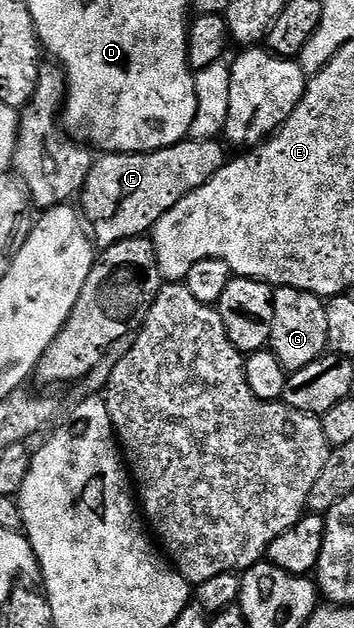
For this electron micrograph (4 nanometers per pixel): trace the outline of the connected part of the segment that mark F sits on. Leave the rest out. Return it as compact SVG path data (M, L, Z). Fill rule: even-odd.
M192 139L176 142L174 146L168 146L162 150L148 150L146 154L102 153L94 161L91 172L85 181L85 188L79 195L79 203L81 202L82 206L80 209L83 211L84 217L88 221L89 218L93 221L91 234L96 245L104 248L111 244L119 244L119 240L148 235L157 221L167 212L171 212L171 208L175 208L175 204L179 204L179 200L183 200L183 196L195 192L195 188L199 188L203 184L207 184L207 180L211 180L211 176L215 176L215 172L224 168L227 161L224 148L226 149L217 140Z

